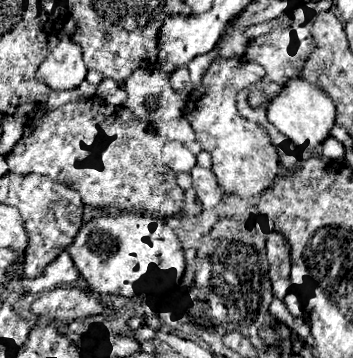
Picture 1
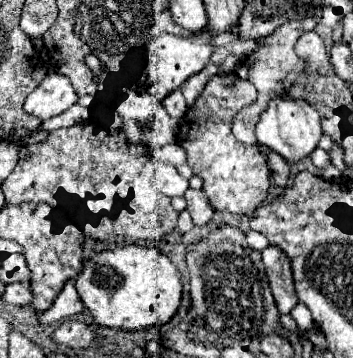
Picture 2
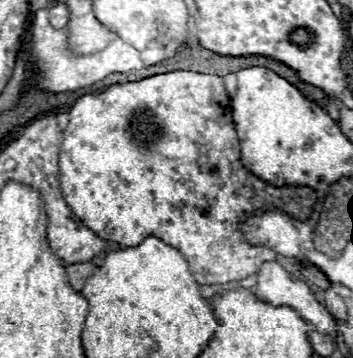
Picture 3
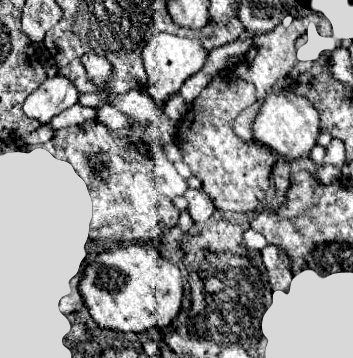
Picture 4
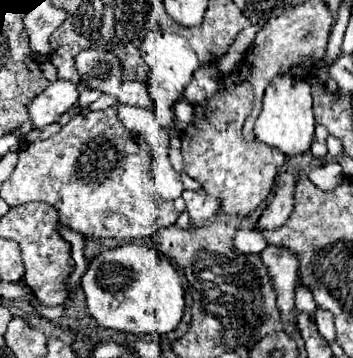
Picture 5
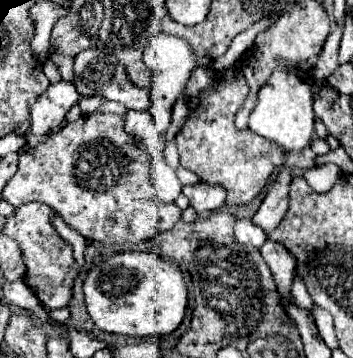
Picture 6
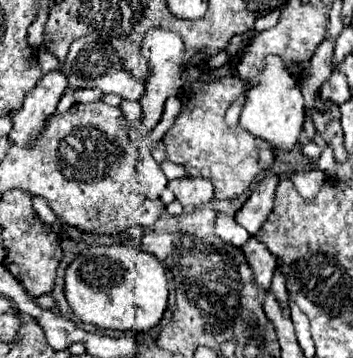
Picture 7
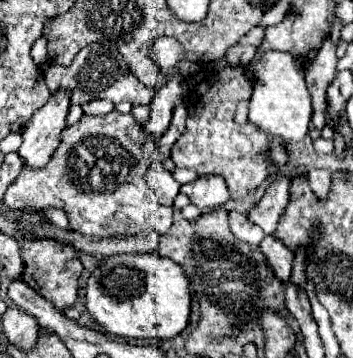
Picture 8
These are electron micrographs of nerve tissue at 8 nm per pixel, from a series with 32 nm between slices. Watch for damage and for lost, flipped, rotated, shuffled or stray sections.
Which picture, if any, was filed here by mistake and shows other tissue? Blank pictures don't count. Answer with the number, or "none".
3

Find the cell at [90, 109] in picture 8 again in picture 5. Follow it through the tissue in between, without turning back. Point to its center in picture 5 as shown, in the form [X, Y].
[87, 98]

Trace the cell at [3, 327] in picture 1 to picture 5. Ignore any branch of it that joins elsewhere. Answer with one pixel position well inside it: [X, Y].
[31, 346]

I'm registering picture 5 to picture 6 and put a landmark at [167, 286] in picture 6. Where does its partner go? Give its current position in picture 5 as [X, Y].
[166, 287]

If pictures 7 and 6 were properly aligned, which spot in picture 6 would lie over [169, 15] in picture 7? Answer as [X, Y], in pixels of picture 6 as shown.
[172, 20]

